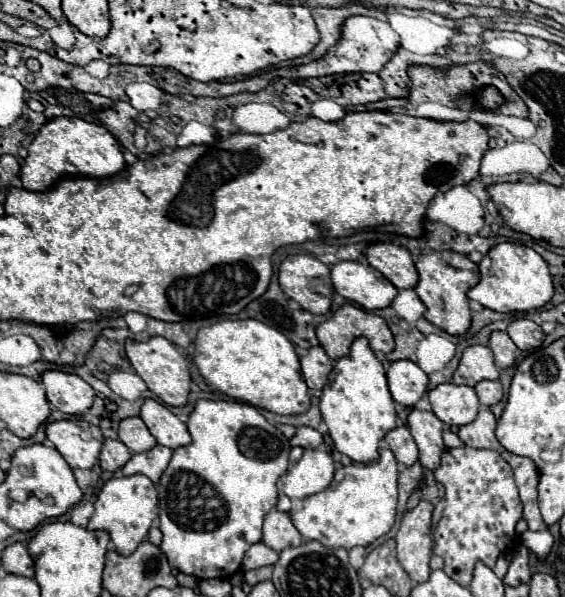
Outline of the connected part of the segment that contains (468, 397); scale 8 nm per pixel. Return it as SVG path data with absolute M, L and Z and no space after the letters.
M451 382L429 390L431 412L449 426L463 426L475 420L479 398L471 386L457 386Z

